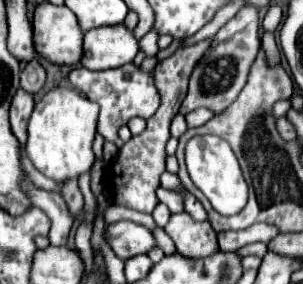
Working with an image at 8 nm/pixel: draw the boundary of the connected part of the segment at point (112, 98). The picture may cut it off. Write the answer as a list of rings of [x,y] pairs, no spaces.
[[[128,63],[118,69],[106,69],[106,71],[90,71],[86,67],[76,67],[70,73],[70,85],[78,91],[82,91],[90,101],[100,105],[100,115],[98,115],[98,133],[106,139],[112,141],[119,149],[124,145],[118,139],[118,129],[128,123],[132,117],[142,117],[150,119],[158,107],[160,107],[160,95],[155,87],[153,73],[142,73],[134,63]]]

